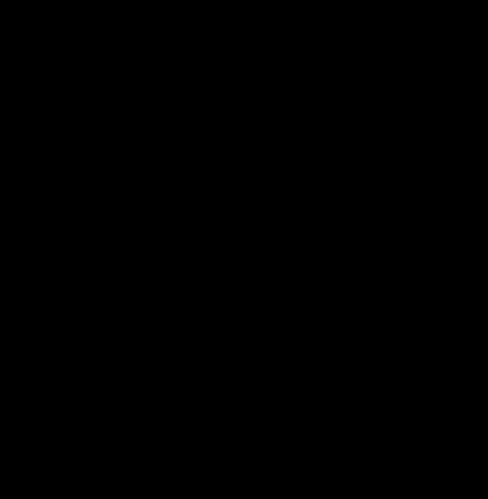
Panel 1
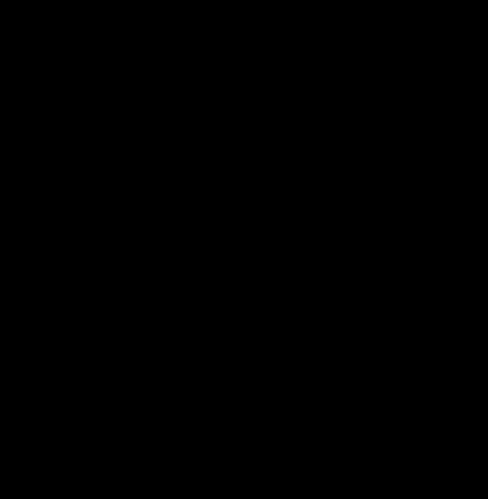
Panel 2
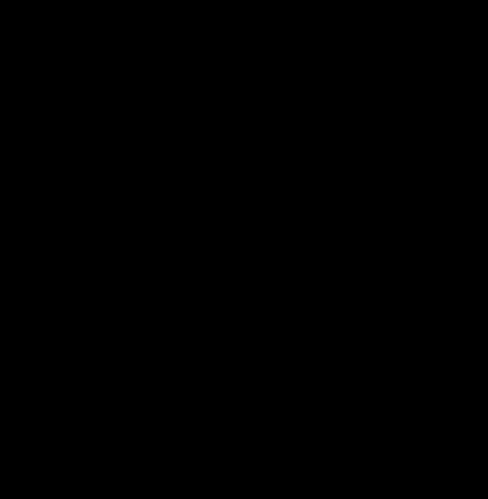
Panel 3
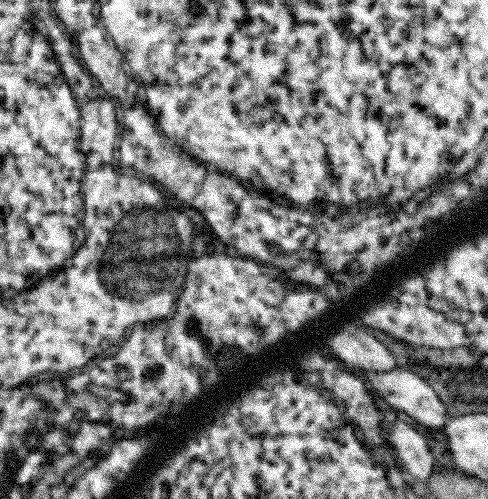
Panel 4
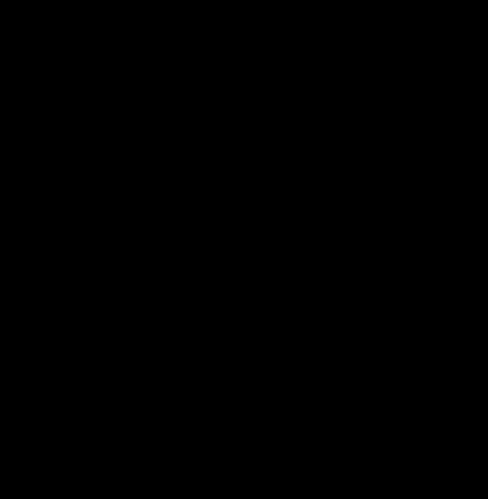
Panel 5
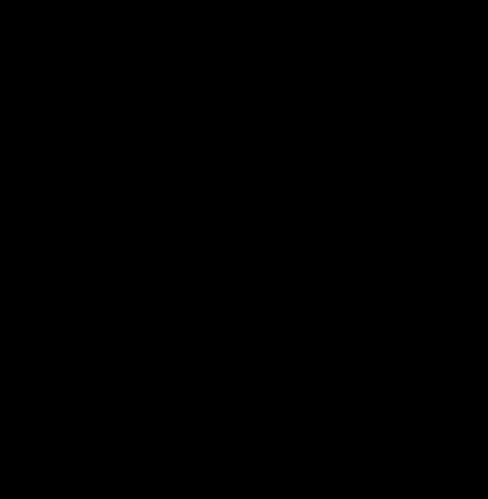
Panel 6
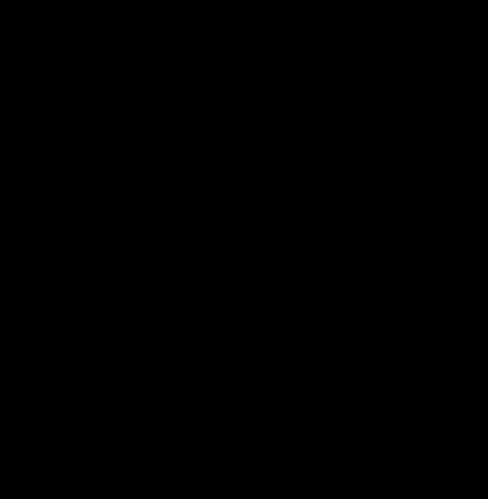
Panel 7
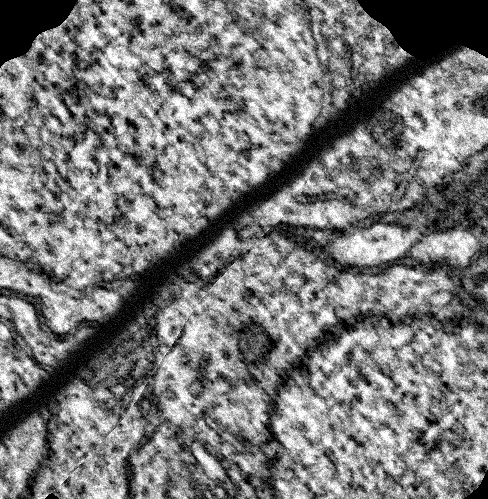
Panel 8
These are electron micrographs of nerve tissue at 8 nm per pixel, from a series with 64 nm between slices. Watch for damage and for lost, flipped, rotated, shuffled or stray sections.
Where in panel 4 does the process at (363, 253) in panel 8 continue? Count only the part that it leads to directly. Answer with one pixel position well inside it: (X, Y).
(360, 350)

